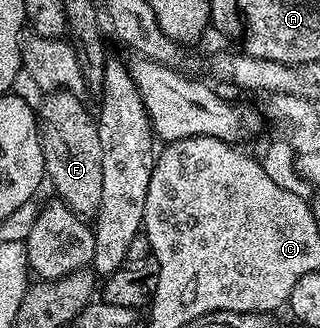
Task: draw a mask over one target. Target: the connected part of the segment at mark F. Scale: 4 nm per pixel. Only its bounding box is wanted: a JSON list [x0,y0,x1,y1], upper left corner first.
[39,89,103,219]

